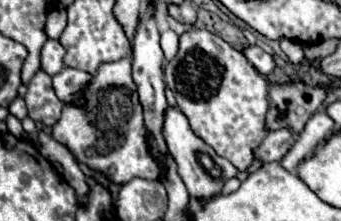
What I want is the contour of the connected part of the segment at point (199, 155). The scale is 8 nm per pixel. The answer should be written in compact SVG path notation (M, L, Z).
M171 106L167 108L163 132L165 132L165 142L169 148L169 154L175 158L175 162L179 166L179 176L183 178L191 196L195 196L199 200L209 200L211 196L217 196L221 192L223 184L229 178L237 176L237 168L227 158L221 158L211 146L207 146L201 138L197 138L193 134L185 114L179 108L171 108Z

